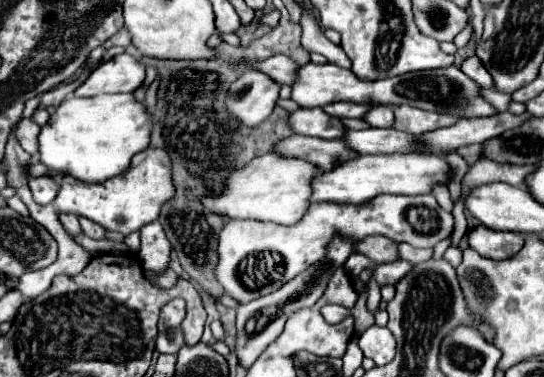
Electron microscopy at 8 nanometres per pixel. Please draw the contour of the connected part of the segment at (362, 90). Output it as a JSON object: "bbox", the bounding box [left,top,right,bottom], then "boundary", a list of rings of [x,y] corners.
{"bbox":[292,65,496,119],"boundary":[[[302,65],[298,69],[298,79],[292,85],[292,99],[302,107],[324,107],[334,101],[374,101],[374,105],[410,105],[424,111],[438,111],[438,113],[454,113],[460,119],[474,119],[474,117],[490,117],[496,109],[478,97],[480,85],[476,85],[470,77],[466,77],[456,65],[444,69],[430,69],[430,71],[414,71],[404,73],[390,79],[366,81],[356,77],[350,69],[342,69],[338,65]]]}

